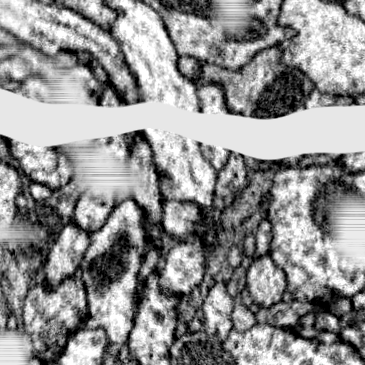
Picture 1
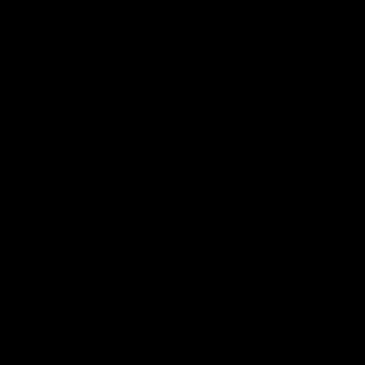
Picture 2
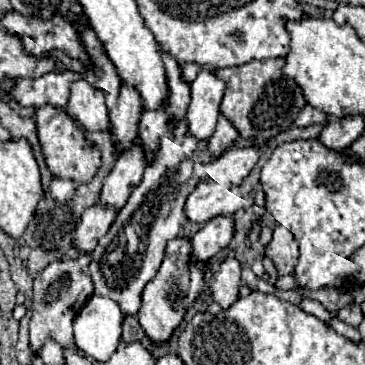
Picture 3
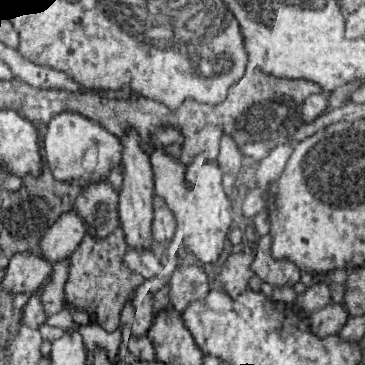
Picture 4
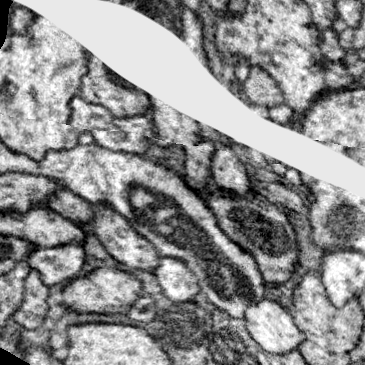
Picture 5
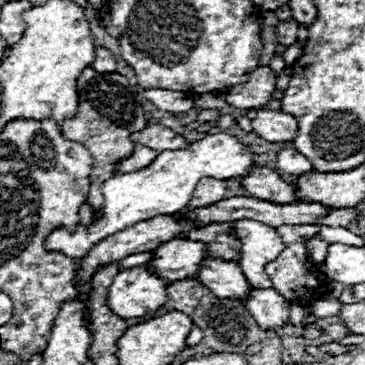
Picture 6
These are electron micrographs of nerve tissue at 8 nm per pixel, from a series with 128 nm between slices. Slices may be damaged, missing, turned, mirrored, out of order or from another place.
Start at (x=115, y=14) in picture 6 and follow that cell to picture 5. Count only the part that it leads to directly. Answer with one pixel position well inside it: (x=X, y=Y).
(x=278, y=32)

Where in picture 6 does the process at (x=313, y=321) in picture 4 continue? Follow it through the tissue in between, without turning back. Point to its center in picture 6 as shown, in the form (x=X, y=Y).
(x=304, y=9)

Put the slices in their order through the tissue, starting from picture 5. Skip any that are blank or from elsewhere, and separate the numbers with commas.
5, 3, 1, 6, 4

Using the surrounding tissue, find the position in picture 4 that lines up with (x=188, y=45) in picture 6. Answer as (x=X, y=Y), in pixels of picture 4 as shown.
(x=324, y=193)

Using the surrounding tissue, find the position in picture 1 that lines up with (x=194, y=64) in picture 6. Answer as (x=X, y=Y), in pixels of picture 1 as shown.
(x=298, y=231)

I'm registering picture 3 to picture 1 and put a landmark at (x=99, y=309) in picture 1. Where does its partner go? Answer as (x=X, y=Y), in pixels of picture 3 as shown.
(x=111, y=298)

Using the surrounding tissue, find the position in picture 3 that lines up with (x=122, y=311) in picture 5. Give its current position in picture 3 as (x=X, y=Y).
(x=65, y=173)

